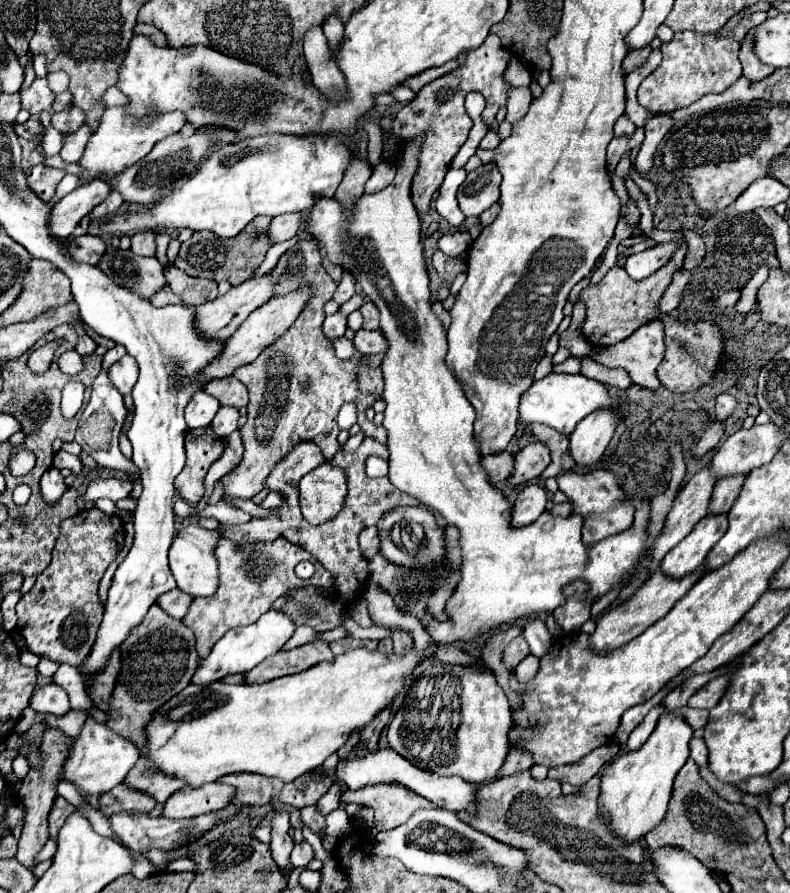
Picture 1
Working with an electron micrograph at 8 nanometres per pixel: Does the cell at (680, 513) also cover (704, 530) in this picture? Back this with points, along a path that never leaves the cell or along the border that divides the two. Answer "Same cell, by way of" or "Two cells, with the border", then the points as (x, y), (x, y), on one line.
Two cells, with the border (659, 569), (659, 564), (663, 557), (675, 545), (678, 545), (685, 539), (693, 530), (693, 527), (708, 514)

